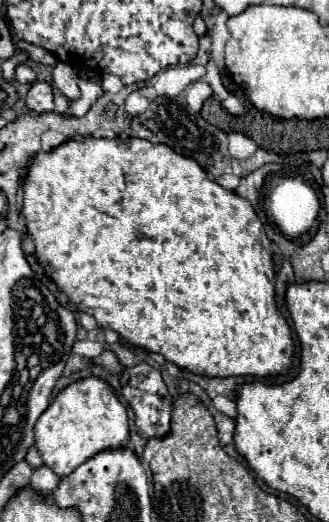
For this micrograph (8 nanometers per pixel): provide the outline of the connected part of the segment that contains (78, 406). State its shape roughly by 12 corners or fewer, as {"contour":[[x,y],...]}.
{"contour":[[97,377],[67,385],[35,425],[61,479],[127,441],[127,409]]}

